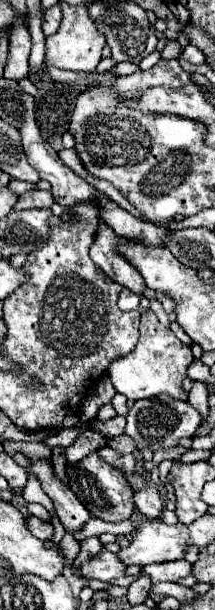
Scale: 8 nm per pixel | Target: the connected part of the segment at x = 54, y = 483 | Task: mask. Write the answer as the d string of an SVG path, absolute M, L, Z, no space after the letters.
M28 459L28 463L32 467L32 473L40 481L44 493L54 501L60 523L68 533L74 535L90 519L88 509L80 503L80 499L72 493L72 489L68 489L68 485L60 481L60 477L52 469L50 459L38 459L38 461Z

